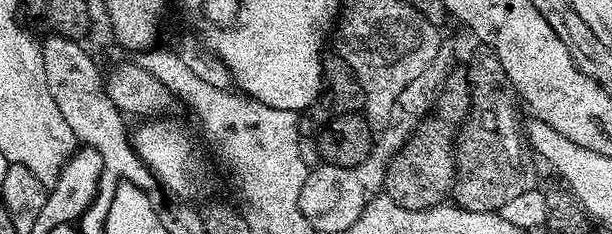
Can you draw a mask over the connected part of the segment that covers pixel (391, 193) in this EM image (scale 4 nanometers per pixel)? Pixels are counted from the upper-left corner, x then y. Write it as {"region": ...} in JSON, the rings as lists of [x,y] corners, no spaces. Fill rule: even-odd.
{"region":[[[465,68],[450,69],[443,89],[436,95],[433,109],[421,119],[417,129],[389,161],[383,190],[399,208],[426,210],[442,205],[452,195],[453,184],[457,181],[455,143],[473,105],[469,75]]]}

